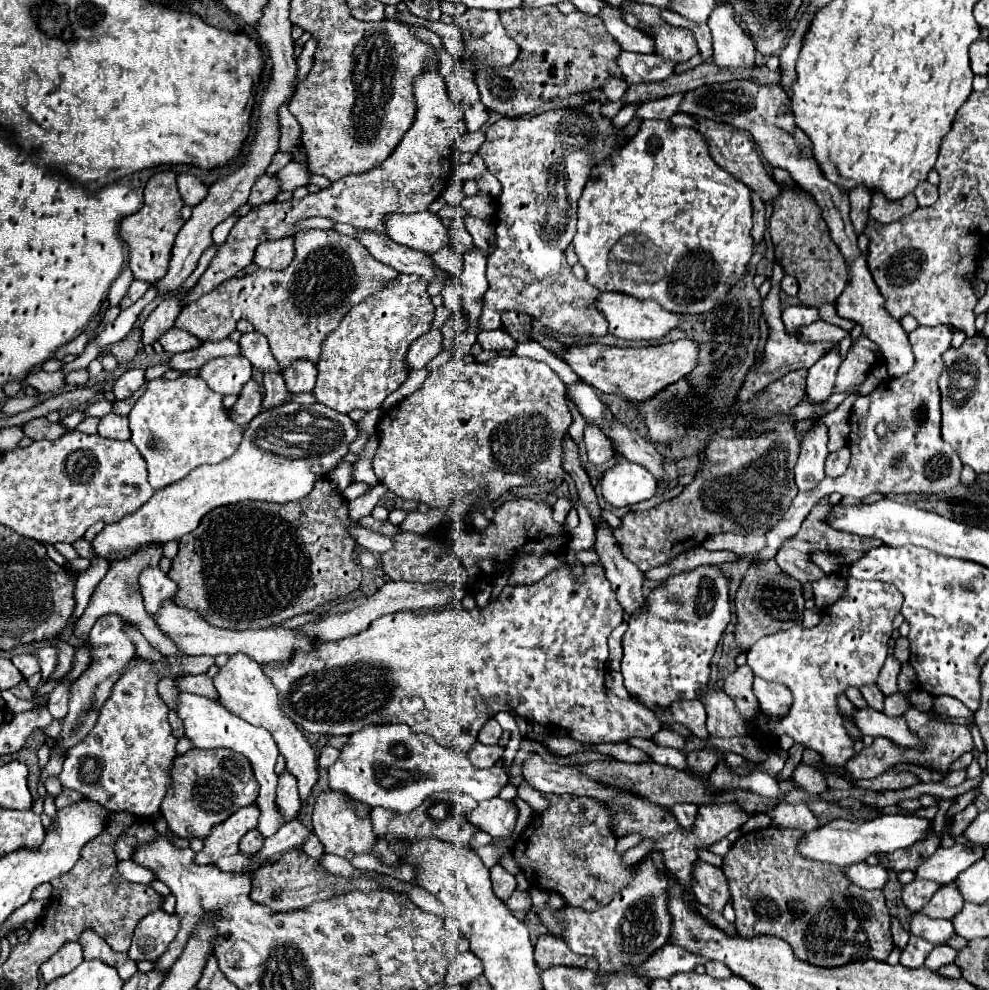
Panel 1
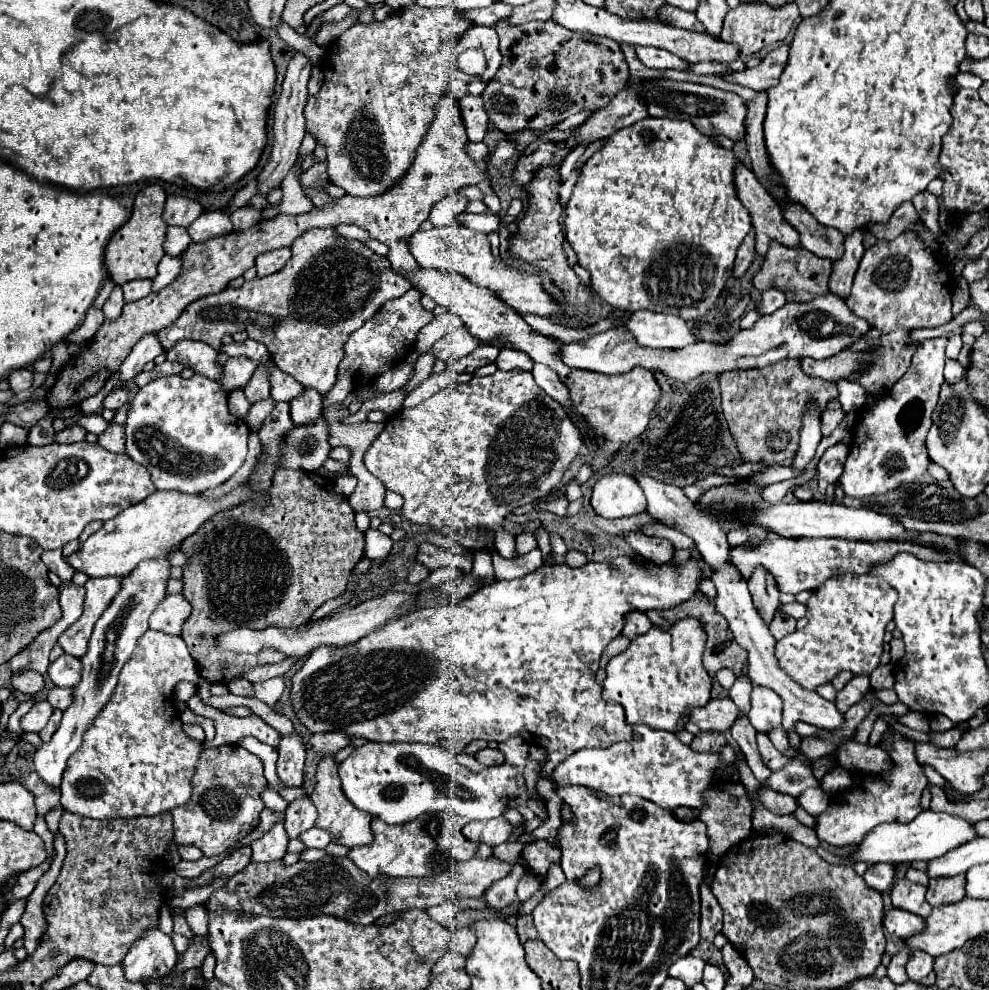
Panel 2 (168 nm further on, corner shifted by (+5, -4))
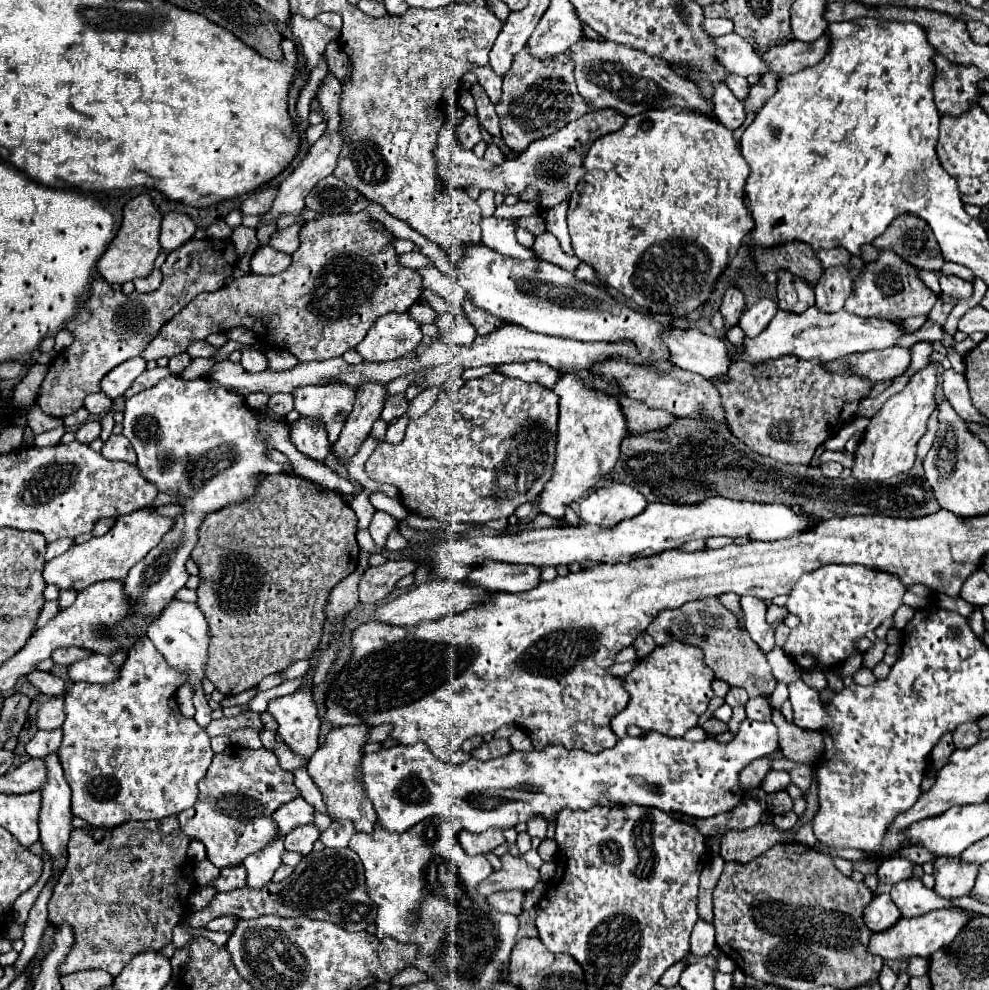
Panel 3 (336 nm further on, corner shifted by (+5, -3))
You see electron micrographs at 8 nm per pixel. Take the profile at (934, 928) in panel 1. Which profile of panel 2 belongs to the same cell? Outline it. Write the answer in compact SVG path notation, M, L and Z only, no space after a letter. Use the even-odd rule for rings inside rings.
M891 909L883 919L883 927L899 939L911 939L917 933L923 933L925 919L919 919L919 915L911 915L903 909Z

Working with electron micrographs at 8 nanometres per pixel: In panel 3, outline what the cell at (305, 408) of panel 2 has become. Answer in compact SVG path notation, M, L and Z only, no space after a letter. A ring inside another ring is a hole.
M299 418L291 430L291 442L295 448L311 460L325 462L331 452L331 444L327 440L327 430L321 422L311 422L309 418Z

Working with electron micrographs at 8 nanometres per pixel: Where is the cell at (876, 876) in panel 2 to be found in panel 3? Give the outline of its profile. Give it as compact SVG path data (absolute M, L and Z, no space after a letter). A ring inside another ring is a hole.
M895 856L895 858L887 858L879 864L877 876L881 882L887 884L897 884L899 880L911 878L913 876L913 862L903 858L903 856Z

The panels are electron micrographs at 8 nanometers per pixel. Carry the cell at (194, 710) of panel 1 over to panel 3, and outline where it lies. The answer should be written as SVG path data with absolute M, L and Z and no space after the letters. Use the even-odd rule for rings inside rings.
M277 838L275 842L271 842L261 852L247 856L243 862L243 866L247 870L247 886L253 890L267 886L271 882L275 870L281 866L281 854L283 852L285 852L283 838Z

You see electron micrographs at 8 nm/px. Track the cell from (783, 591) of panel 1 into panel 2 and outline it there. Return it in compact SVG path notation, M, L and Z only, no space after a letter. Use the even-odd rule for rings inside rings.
M781 609L775 611L775 619L769 623L769 629L771 629L771 635L775 639L783 639L785 635L793 633L795 631L795 625L797 625L797 619L785 615Z

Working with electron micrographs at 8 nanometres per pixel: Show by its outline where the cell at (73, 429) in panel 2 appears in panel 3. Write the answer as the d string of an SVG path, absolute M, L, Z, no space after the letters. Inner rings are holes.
M89 420L87 424L83 424L77 430L77 440L81 444L91 444L95 438L99 438L99 434L101 434L101 422L99 420Z

